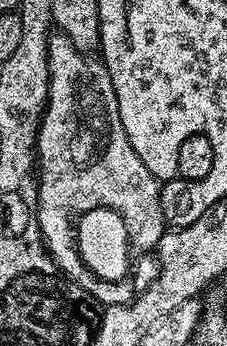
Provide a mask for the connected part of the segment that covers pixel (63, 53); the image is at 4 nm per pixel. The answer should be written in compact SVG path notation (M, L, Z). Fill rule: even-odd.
M48 35L47 107L39 122L37 145L37 215L39 233L56 269L72 281L85 276L76 244L76 221L93 210L91 204L95 204L95 200L103 200L103 208L119 212L132 245L137 246L142 240L151 246L158 245L165 231L159 205L160 181L155 180L134 153L122 126L117 100L111 100L111 96L91 96L91 92L113 89L102 59L93 57L77 50L65 35ZM103 152L107 152L107 156L103 156ZM87 160L91 160L91 164L87 164Z

